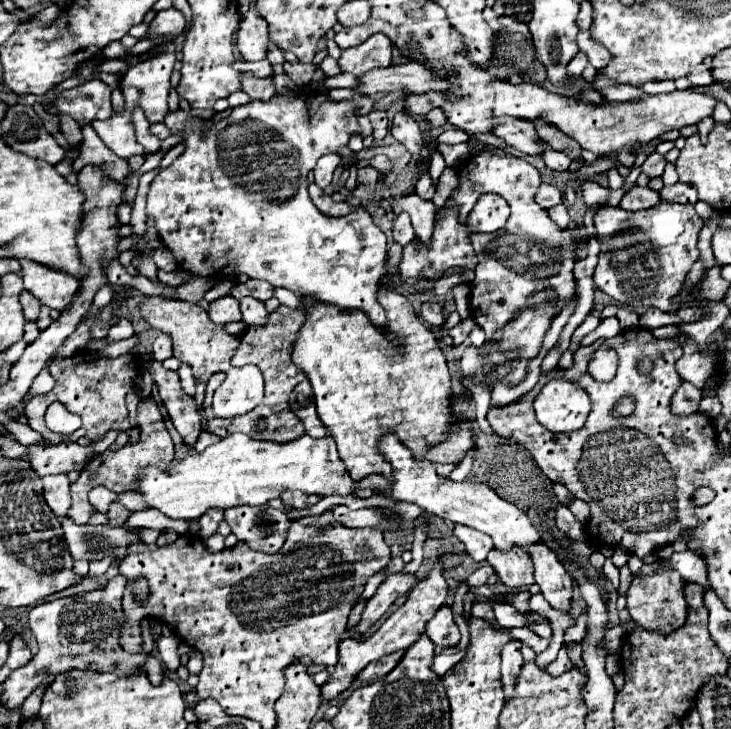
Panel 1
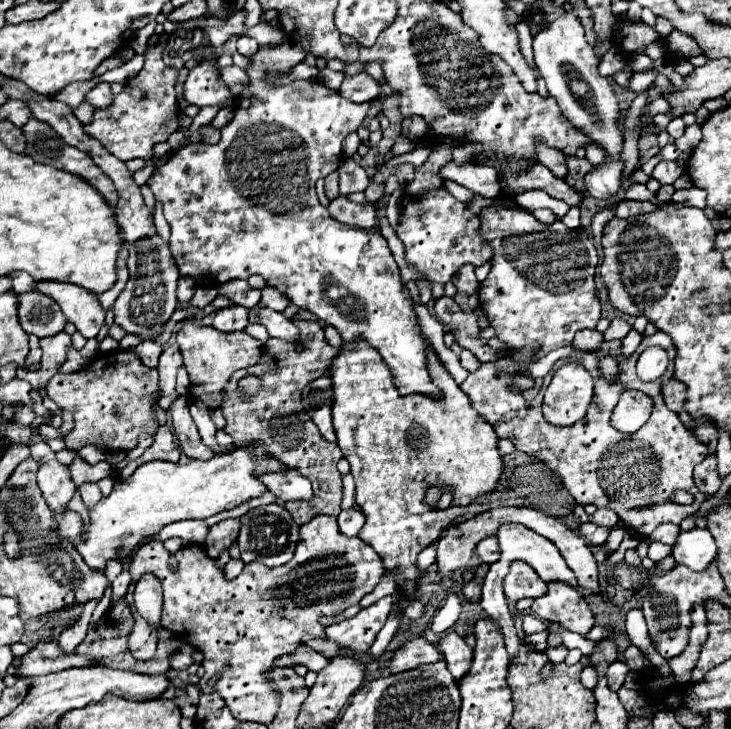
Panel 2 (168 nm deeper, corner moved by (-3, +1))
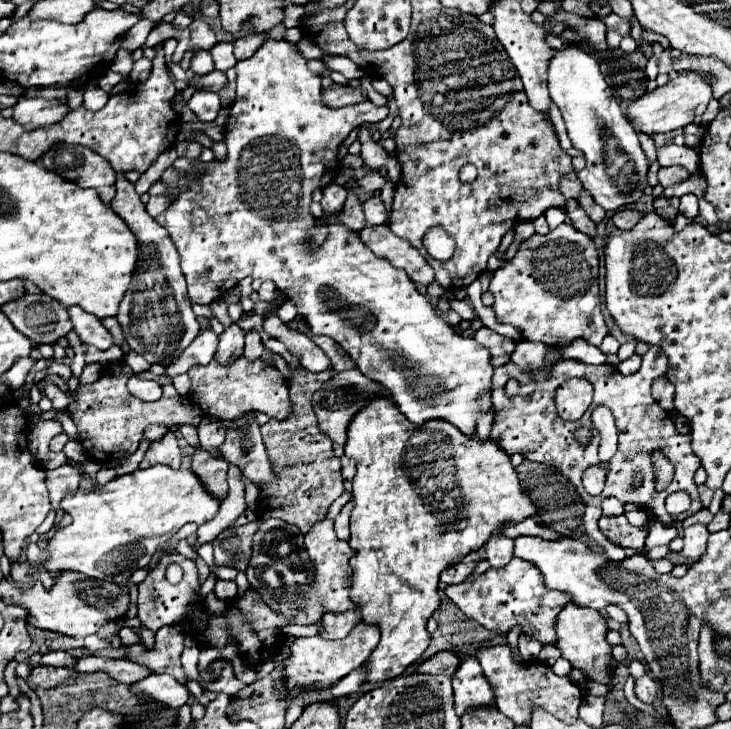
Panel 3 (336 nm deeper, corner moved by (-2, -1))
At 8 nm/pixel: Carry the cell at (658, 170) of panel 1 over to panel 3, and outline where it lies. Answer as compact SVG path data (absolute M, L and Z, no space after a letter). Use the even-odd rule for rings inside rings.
M667 167L667 169L659 169L657 173L657 179L659 179L659 185L661 187L673 187L681 181L685 181L689 177L689 173L683 169L683 167Z

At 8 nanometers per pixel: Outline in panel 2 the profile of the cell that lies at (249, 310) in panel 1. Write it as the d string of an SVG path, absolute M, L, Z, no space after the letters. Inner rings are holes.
M264 307L264 309L260 309L260 323L268 329L270 337L298 343L298 327L290 319L286 319L282 313L276 313L276 311Z

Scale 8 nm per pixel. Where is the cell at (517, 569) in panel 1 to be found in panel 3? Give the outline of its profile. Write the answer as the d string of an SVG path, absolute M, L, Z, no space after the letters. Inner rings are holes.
M511 559L501 569L487 569L483 575L479 575L473 583L459 583L449 585L445 589L445 595L471 619L481 623L493 633L509 633L515 623L523 625L523 633L537 637L543 645L555 643L555 631L553 631L553 619L557 617L557 611L565 603L569 603L569 595L561 591L545 589L545 583L541 579L541 571L533 567L531 563L523 559Z

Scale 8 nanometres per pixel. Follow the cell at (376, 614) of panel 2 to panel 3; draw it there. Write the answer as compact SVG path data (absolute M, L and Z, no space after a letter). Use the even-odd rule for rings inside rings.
M359 623L355 625L345 639L325 639L321 635L315 637L301 637L295 639L291 645L291 657L285 661L285 677L287 687L291 691L301 691L307 687L323 689L333 683L337 683L341 677L345 677L349 671L359 667L373 651L373 647L379 643L379 627Z

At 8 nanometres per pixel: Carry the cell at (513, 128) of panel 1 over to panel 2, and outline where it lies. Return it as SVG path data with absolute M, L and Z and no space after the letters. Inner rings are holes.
M538 141L538 161L542 165L546 165L558 179L566 179L566 175L568 175L566 157L558 149L552 149L552 147L544 145L542 141Z

